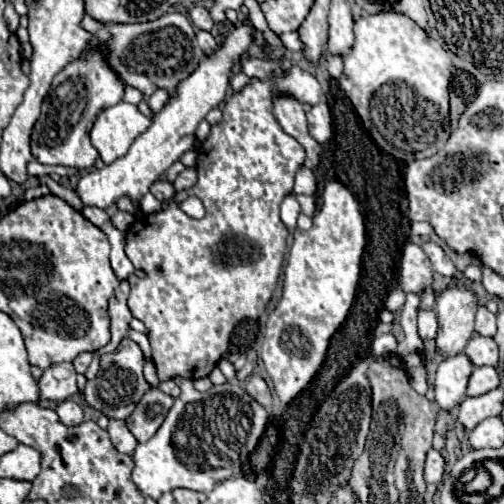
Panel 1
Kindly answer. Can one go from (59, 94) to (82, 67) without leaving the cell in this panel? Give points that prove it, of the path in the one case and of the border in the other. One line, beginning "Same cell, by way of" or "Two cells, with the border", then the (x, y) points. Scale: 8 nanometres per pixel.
Same cell, by way of (76, 83)

